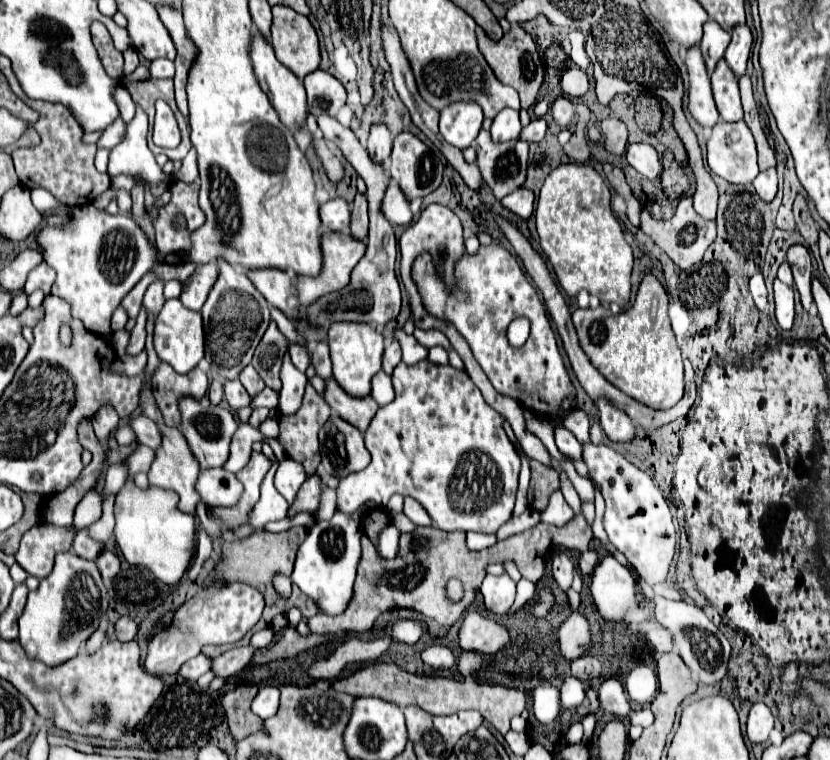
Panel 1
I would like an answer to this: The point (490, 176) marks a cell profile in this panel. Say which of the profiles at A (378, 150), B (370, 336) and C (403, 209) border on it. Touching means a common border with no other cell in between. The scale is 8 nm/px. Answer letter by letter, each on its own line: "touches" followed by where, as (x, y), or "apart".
A: apart
B: apart
C: apart

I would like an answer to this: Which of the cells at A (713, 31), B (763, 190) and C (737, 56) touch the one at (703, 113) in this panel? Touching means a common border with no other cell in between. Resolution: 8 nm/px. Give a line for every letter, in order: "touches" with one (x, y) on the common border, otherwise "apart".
A: touches (703, 58)
B: apart
C: apart

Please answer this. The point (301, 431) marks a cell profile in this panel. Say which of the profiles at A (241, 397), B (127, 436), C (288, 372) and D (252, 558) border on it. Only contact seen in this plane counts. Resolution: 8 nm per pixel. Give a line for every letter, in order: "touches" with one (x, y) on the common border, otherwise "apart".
A: apart
B: apart
C: touches (300, 405)
D: apart

